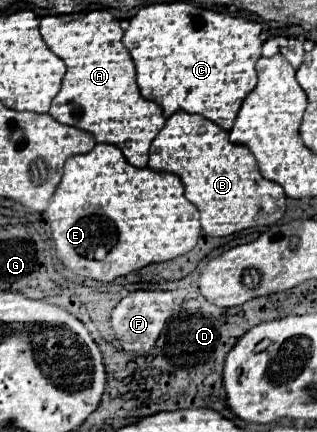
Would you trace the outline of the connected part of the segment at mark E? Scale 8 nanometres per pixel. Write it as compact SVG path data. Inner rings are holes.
M97 144L89 154L69 158L45 220L51 226L59 262L97 282L113 282L153 262L183 256L201 236L199 212L185 198L181 180L175 174L131 166L111 144Z

